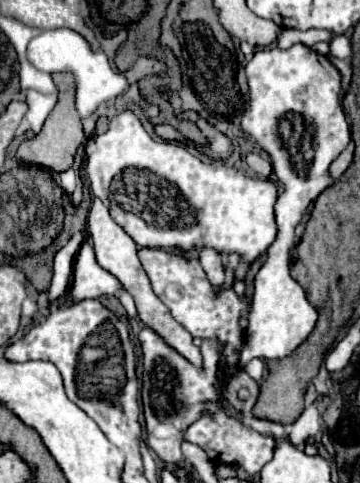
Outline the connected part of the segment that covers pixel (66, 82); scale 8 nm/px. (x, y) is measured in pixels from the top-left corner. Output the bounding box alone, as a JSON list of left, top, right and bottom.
[17,73,85,171]

